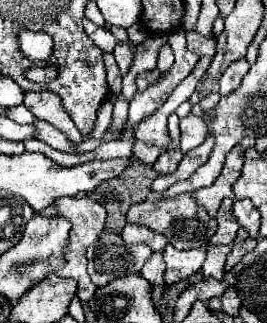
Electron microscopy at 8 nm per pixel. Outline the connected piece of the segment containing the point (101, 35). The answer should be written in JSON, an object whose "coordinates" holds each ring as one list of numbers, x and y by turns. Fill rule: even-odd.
{"coordinates":[[88,18,82,20,82,26,84,26,86,34,94,40,94,44,96,44,102,52,112,52,112,50,114,50,114,46,116,46,118,40,114,38,114,34,112,34,110,30,106,30,104,26,96,26,96,24,90,22]]}

